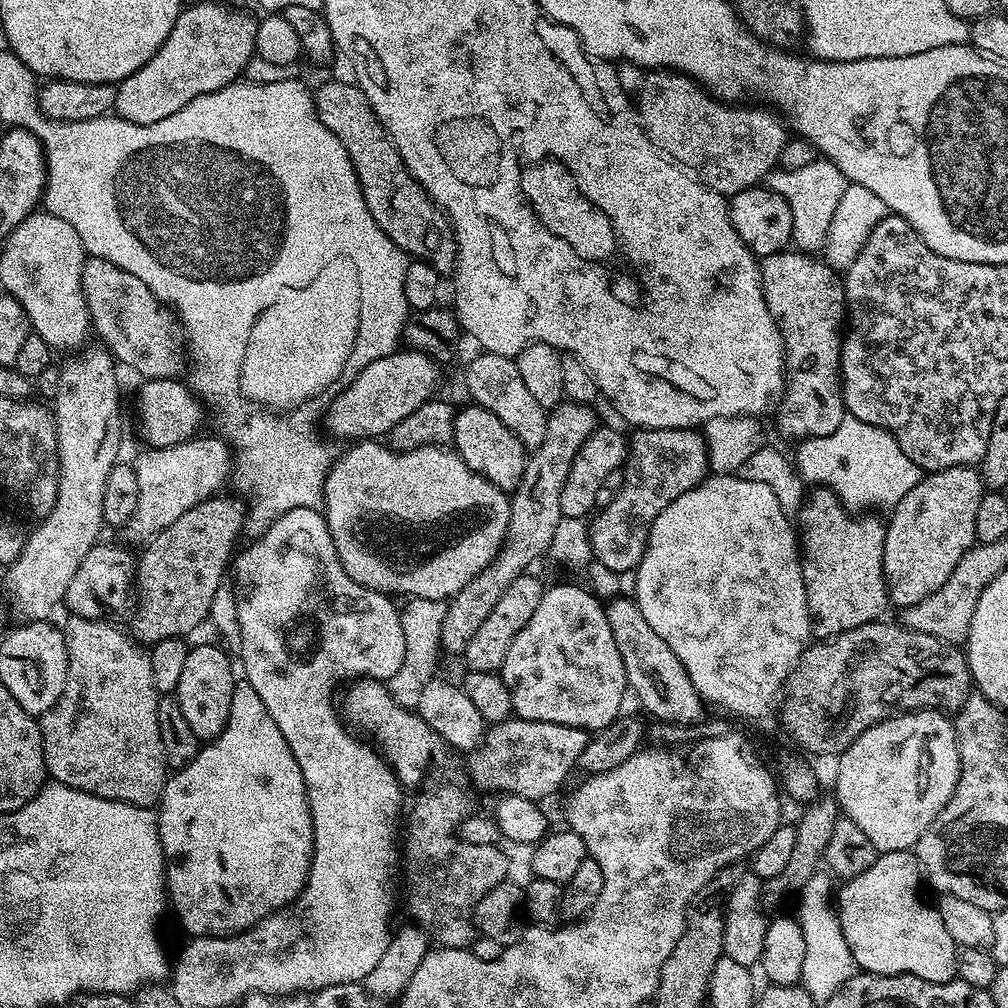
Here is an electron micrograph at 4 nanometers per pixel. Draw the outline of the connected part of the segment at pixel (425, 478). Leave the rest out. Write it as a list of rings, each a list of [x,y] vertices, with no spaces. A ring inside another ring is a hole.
[[[369,438],[345,448],[348,449],[341,456],[339,453],[335,457],[333,466],[328,472],[328,477],[324,483],[322,511],[324,521],[328,523],[330,538],[334,538],[338,558],[346,572],[350,574],[350,578],[354,578],[356,582],[370,590],[383,592],[393,598],[404,596],[403,598],[416,597],[418,599],[436,599],[447,602],[452,599],[454,594],[458,594],[458,590],[462,590],[462,586],[466,586],[472,578],[482,574],[482,570],[486,570],[486,566],[490,566],[493,558],[500,553],[500,548],[504,544],[504,539],[508,533],[512,514],[512,502],[509,493],[504,492],[498,486],[494,486],[474,470],[470,470],[470,466],[466,466],[466,462],[462,462],[462,458],[451,447],[427,444],[421,448],[412,448],[408,452],[398,452],[387,443],[377,442],[375,439]]]

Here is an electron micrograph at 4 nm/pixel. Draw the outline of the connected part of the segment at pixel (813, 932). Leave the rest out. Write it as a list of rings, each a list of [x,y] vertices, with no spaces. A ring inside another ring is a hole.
[[[818,870],[802,886],[798,893],[800,913],[798,919],[802,926],[802,936],[806,938],[806,959],[802,965],[800,984],[808,991],[810,998],[818,1006],[823,1006],[850,978],[857,975],[858,969],[854,962],[854,954],[850,954],[850,946],[846,946],[846,938],[842,934],[840,914],[834,903],[834,880],[827,871]]]

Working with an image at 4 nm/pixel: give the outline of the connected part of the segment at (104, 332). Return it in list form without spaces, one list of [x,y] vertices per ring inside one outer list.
[[[94,256],[85,259],[82,288],[95,335],[97,332],[104,339],[101,340],[103,347],[107,348],[123,367],[125,364],[126,367],[133,368],[144,380],[174,380],[185,375],[186,333],[175,311],[171,307],[162,306],[150,286],[142,282],[142,278],[134,278],[134,274],[114,266],[114,262]]]

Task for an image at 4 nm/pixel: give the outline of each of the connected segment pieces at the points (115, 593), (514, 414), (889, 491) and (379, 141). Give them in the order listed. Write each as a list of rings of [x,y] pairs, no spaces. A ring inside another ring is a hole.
[[[97,542],[82,558],[82,566],[74,574],[70,586],[66,586],[63,607],[74,616],[91,620],[111,621],[112,616],[127,613],[134,604],[134,581],[136,579],[136,560],[127,552],[127,547],[119,548],[116,544]],[[128,608],[128,609],[127,609]]]
[[[481,351],[479,355],[469,362],[468,369],[464,372],[464,384],[472,395],[469,396],[471,403],[495,414],[506,425],[506,430],[510,430],[510,434],[514,434],[514,438],[522,442],[526,450],[535,450],[542,446],[546,438],[548,412],[538,406],[537,400],[530,394],[530,389],[522,382],[515,359],[486,351]]]
[[[849,415],[834,434],[810,436],[799,441],[797,448],[794,465],[805,485],[830,489],[853,514],[895,508],[922,478],[921,468],[902,454],[902,446],[889,432]]]
[[[332,80],[315,89],[314,99],[322,126],[326,126],[326,130],[330,130],[342,146],[346,146],[346,154],[360,183],[362,198],[373,218],[391,235],[392,241],[405,250],[411,250],[419,242],[420,235],[433,239],[431,263],[435,264],[441,277],[451,277],[456,270],[456,237],[448,217],[429,200],[420,183],[412,177],[398,154],[396,143],[380,125],[364,91],[355,83],[343,84],[340,80]],[[388,196],[396,196],[397,204],[393,208],[388,208]]]

